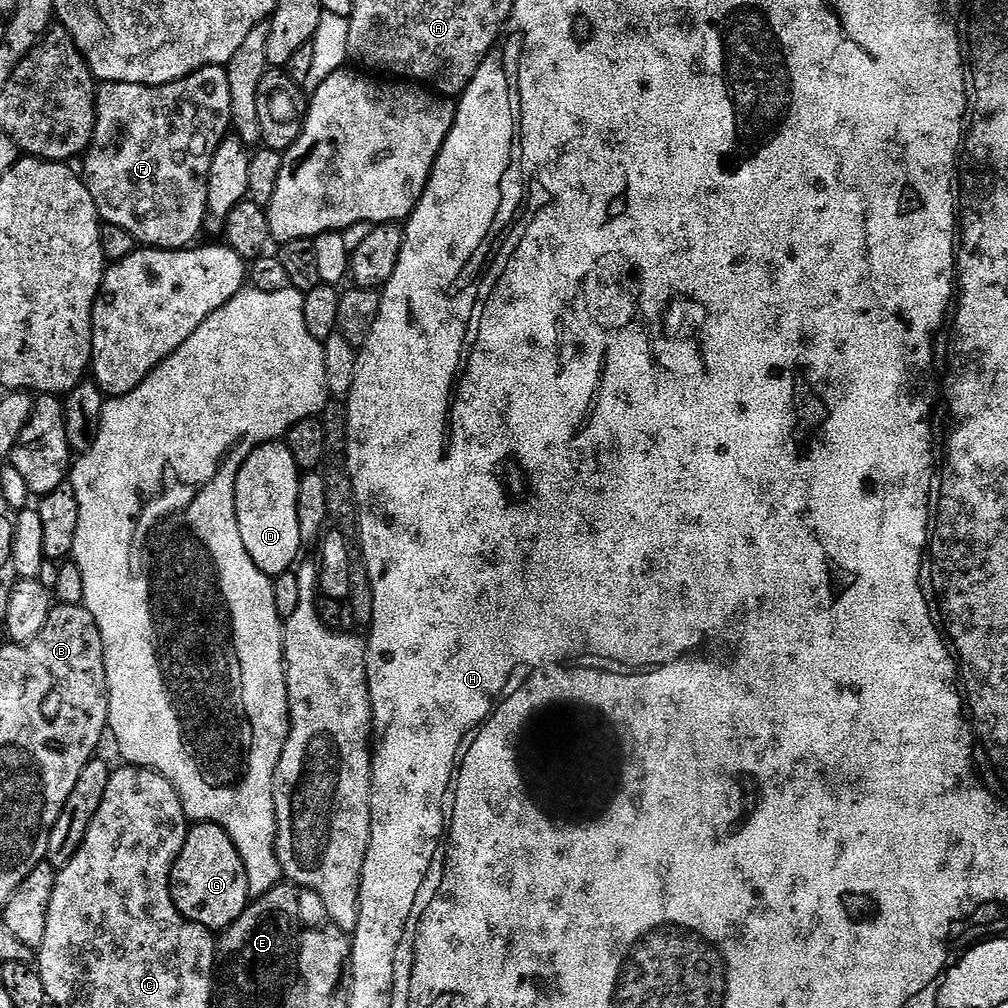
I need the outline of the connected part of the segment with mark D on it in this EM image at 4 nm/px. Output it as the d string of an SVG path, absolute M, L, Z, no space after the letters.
M284 442L259 444L238 470L234 490L238 534L242 534L242 546L246 546L246 554L250 554L254 566L273 578L289 571L302 551L298 530L301 475L294 454Z

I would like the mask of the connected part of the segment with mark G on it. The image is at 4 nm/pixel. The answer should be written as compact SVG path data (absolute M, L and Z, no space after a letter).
M196 822L188 829L188 837L178 854L178 858L172 863L172 873L168 879L172 901L180 915L191 924L197 924L203 928L219 934L242 915L248 909L250 897L248 894L248 879L246 878L246 866L226 830L217 824Z

